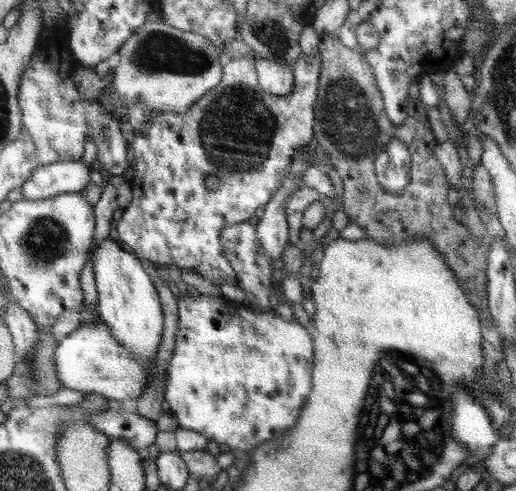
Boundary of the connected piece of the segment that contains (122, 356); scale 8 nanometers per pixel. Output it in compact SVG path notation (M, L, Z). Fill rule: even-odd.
M104 321L83 323L76 331L66 335L55 351L55 367L58 371L59 383L64 388L82 393L104 395L109 400L137 399L147 387L147 379L151 375L154 363L142 366L134 360L128 349L110 335Z

